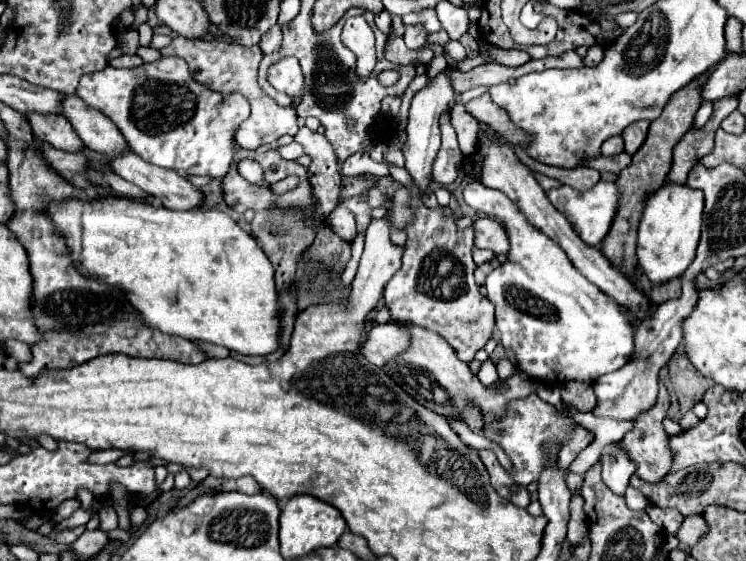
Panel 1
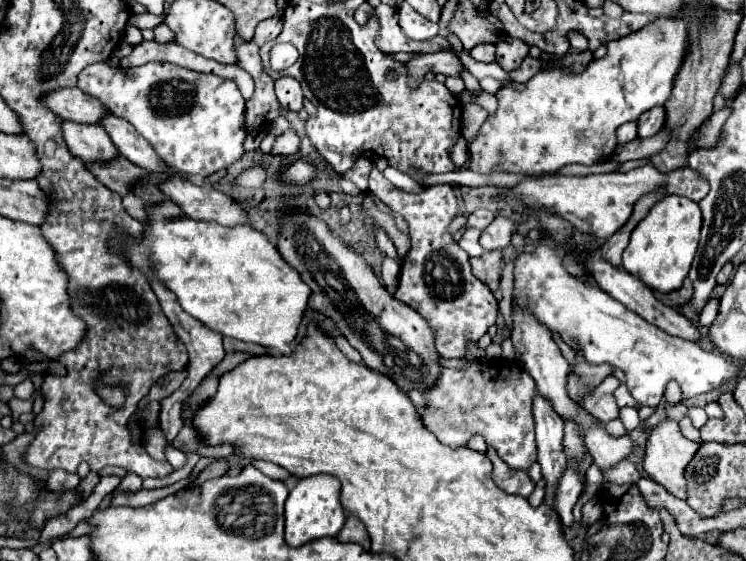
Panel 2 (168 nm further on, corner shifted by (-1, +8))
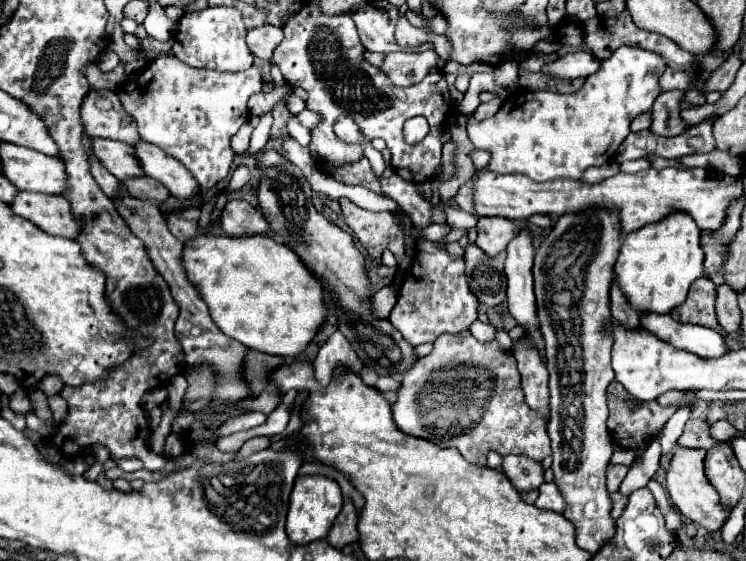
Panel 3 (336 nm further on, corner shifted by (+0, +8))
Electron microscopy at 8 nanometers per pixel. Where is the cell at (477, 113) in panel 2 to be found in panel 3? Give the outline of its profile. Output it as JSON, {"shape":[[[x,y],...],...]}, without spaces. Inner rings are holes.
{"shape":[[[496,96],[496,98],[492,98],[490,102],[480,104],[480,106],[476,108],[476,112],[474,112],[474,118],[476,118],[476,120],[484,120],[484,118],[488,118],[488,116],[494,116],[494,114],[500,110],[500,106],[502,106],[502,98]]]}

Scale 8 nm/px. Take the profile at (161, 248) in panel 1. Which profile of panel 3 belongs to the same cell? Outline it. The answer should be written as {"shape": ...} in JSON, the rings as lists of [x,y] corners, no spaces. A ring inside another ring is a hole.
{"shape":[[[196,236],[184,246],[184,268],[190,282],[196,284],[206,300],[218,328],[252,350],[296,358],[326,324],[328,308],[322,280],[316,278],[286,244],[280,244],[270,236]]]}

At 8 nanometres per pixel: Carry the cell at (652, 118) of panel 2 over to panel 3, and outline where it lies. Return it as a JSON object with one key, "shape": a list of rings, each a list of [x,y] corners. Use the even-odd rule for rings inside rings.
{"shape":[[[672,90],[672,92],[662,92],[654,106],[652,106],[652,126],[650,130],[658,136],[680,136],[682,132],[688,130],[688,124],[680,118],[680,102],[688,100],[692,106],[702,106],[706,102],[706,96],[700,90]]]}

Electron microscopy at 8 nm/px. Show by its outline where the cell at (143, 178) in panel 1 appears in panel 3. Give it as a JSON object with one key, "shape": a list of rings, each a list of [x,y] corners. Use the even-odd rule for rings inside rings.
{"shape":[[[230,200],[218,222],[228,236],[254,236],[270,232],[262,212],[246,200]]]}

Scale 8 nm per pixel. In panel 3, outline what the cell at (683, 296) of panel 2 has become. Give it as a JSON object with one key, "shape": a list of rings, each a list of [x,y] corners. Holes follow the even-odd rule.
{"shape":[[[702,278],[692,284],[686,302],[680,308],[676,308],[672,312],[672,316],[678,322],[706,326],[706,328],[712,328],[724,336],[726,332],[722,330],[722,326],[716,320],[714,302],[716,302],[716,284],[710,278]]]}

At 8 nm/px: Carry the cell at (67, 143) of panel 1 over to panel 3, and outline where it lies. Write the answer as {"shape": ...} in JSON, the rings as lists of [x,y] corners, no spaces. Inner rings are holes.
{"shape":[[[92,138],[92,140],[94,140],[94,154],[100,158],[106,170],[112,172],[118,180],[128,180],[130,176],[146,174],[132,146],[116,140],[106,140],[106,138]]]}

